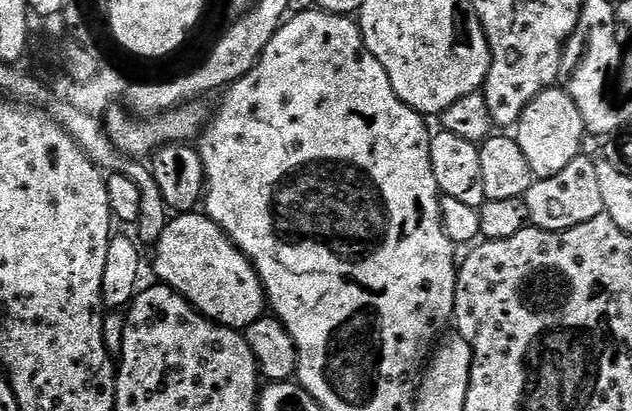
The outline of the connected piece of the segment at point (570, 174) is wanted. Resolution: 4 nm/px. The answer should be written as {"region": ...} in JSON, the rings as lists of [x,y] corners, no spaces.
{"region":[[[587,154],[573,158],[561,174],[553,174],[553,178],[536,180],[531,184],[522,201],[527,208],[530,227],[546,232],[564,232],[573,226],[581,226],[581,222],[590,222],[592,218],[604,215],[595,160]]]}

